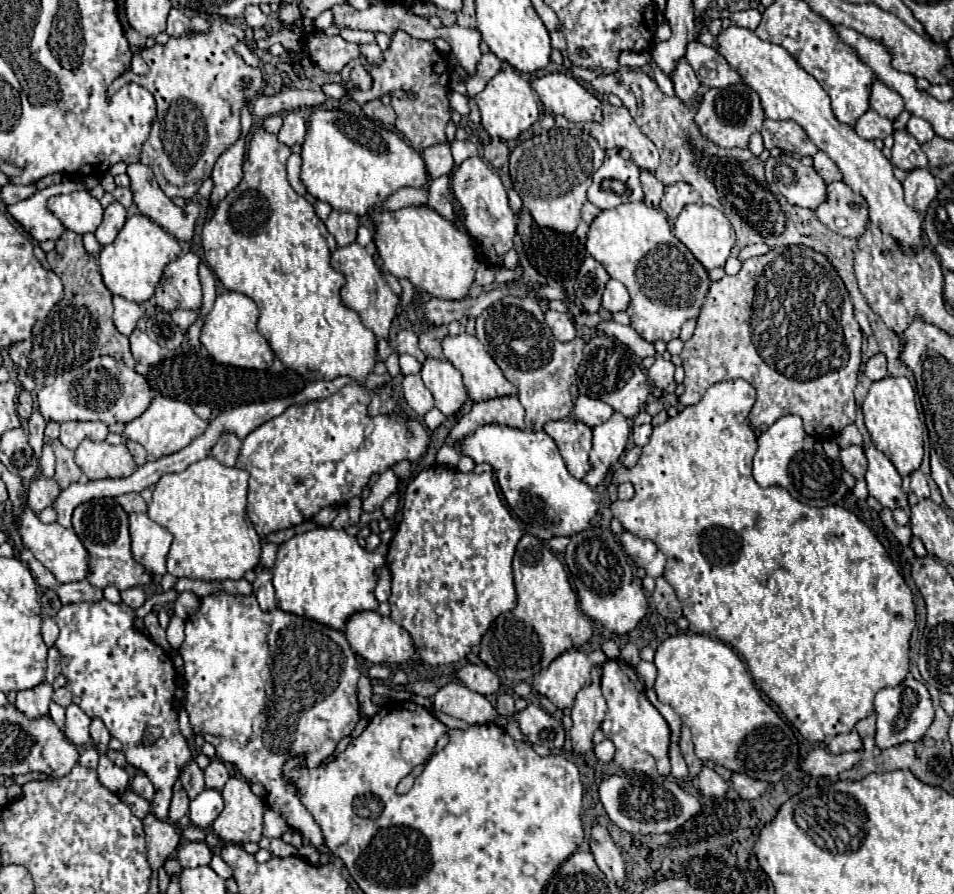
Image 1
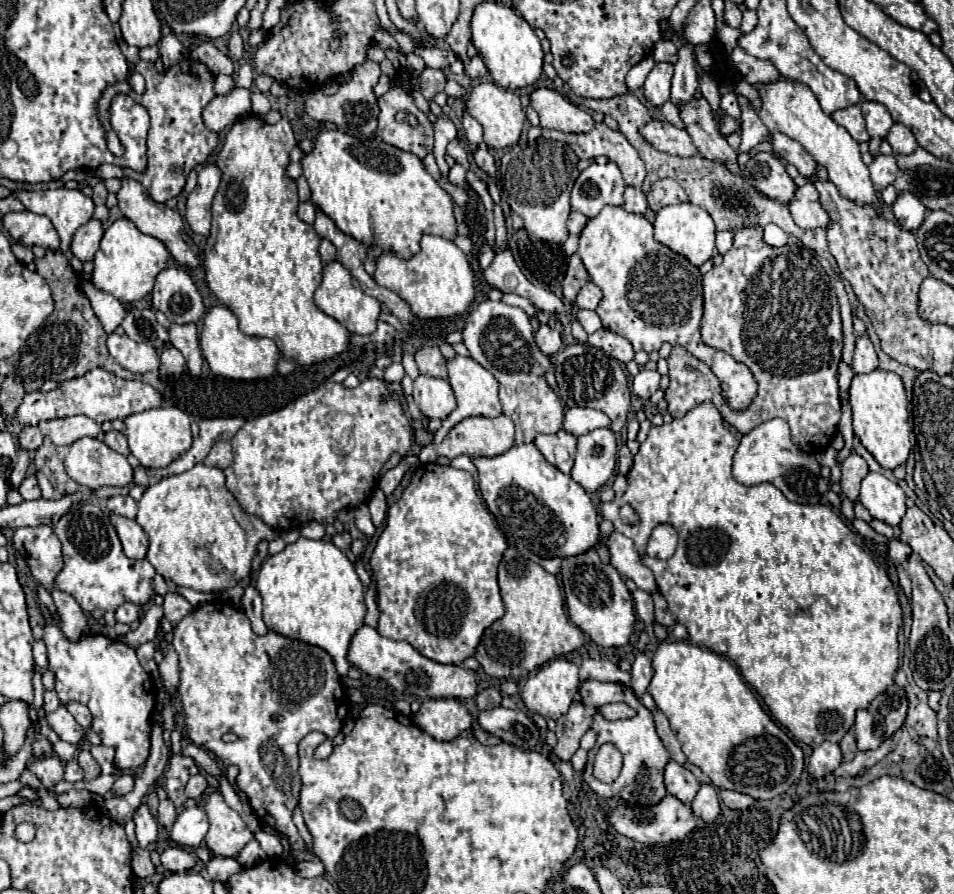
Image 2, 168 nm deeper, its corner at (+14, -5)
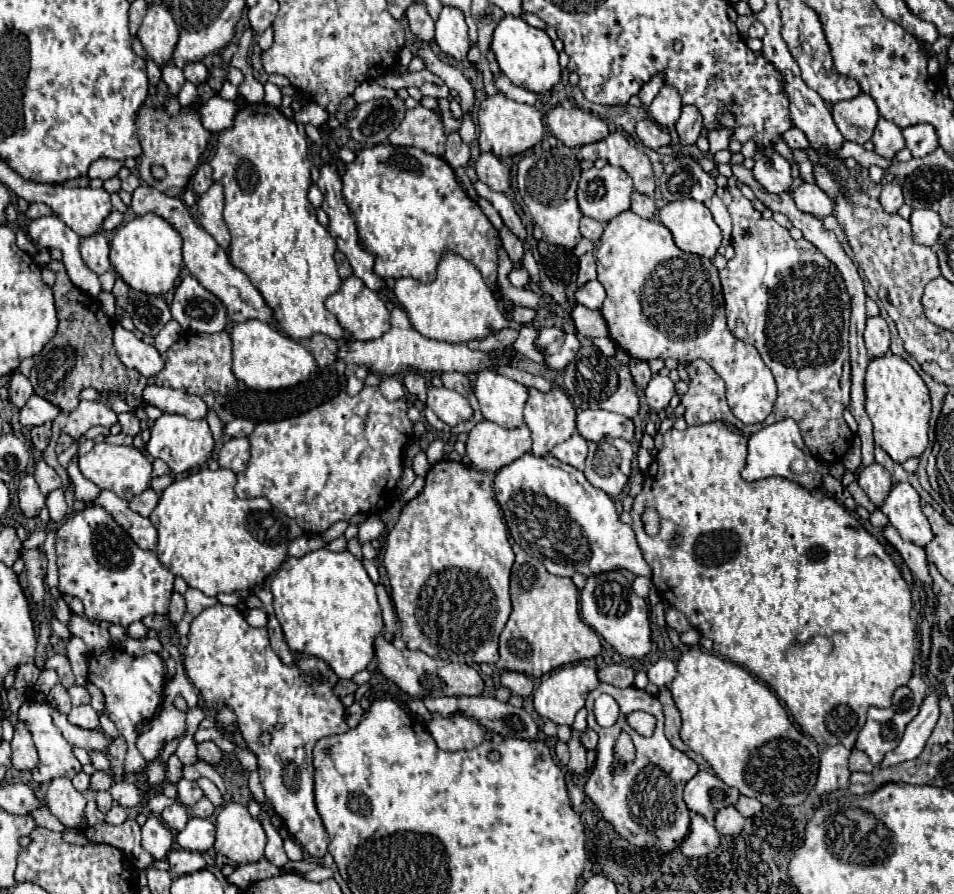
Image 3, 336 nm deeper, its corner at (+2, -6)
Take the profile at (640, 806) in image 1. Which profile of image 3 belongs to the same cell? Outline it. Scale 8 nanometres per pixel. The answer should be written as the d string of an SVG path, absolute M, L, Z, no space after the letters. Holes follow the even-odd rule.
M692 815L692 823L688 835L682 839L678 851L686 857L702 857L712 853L718 847L720 835L712 823L708 823L702 815Z

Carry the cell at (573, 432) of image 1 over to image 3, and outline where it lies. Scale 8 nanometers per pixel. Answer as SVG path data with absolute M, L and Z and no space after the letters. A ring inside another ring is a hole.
M574 433L574 435L572 435L570 439L566 439L564 443L558 443L558 445L550 451L552 457L556 457L556 459L560 459L562 463L568 463L568 465L572 465L572 467L576 467L576 469L580 469L580 471L584 471L586 453L588 453L588 441L586 441L582 435L578 435L578 433Z

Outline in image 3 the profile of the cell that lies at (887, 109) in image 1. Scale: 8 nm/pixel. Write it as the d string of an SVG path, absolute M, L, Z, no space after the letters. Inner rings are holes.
M880 117L876 131L874 131L874 137L872 137L872 143L874 143L874 153L888 157L888 159L894 159L894 155L904 147L902 129L896 123Z

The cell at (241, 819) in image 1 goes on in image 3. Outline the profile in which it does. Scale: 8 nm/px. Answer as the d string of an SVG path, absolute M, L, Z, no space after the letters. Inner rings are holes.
M230 801L218 809L214 843L216 853L226 855L236 865L246 865L262 859L264 847L264 829L244 805Z

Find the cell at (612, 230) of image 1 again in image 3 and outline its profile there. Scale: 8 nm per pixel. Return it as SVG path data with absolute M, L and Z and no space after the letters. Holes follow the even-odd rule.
M624 211L606 223L604 235L596 241L594 255L598 259L598 281L606 289L606 299L600 311L608 323L610 337L630 357L642 361L672 357L680 363L704 359L726 381L728 405L736 419L750 425L762 423L770 415L776 401L774 375L764 365L760 353L752 345L736 339L726 327L718 269L712 265L710 259L680 251L674 245L672 233L660 221L642 219L632 211Z

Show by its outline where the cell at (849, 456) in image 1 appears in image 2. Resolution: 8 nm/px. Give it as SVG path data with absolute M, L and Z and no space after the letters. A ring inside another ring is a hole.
M850 454L842 460L842 494L848 496L852 502L856 502L860 494L860 482L868 474L868 464L862 456Z

